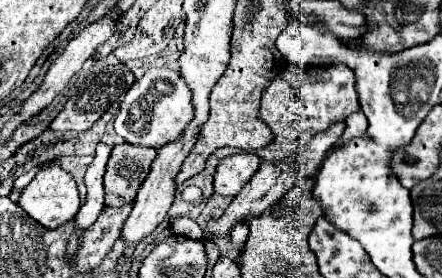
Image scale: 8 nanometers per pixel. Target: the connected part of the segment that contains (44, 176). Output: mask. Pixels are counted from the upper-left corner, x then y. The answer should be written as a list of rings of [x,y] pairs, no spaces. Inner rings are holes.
[[[51,164],[45,166],[37,172],[37,176],[29,182],[29,186],[21,192],[19,202],[17,202],[33,220],[37,220],[39,224],[43,224],[45,228],[59,228],[61,224],[69,222],[75,218],[75,214],[81,208],[79,202],[79,190],[77,190],[77,182],[73,180],[73,176],[63,170],[59,164]]]

